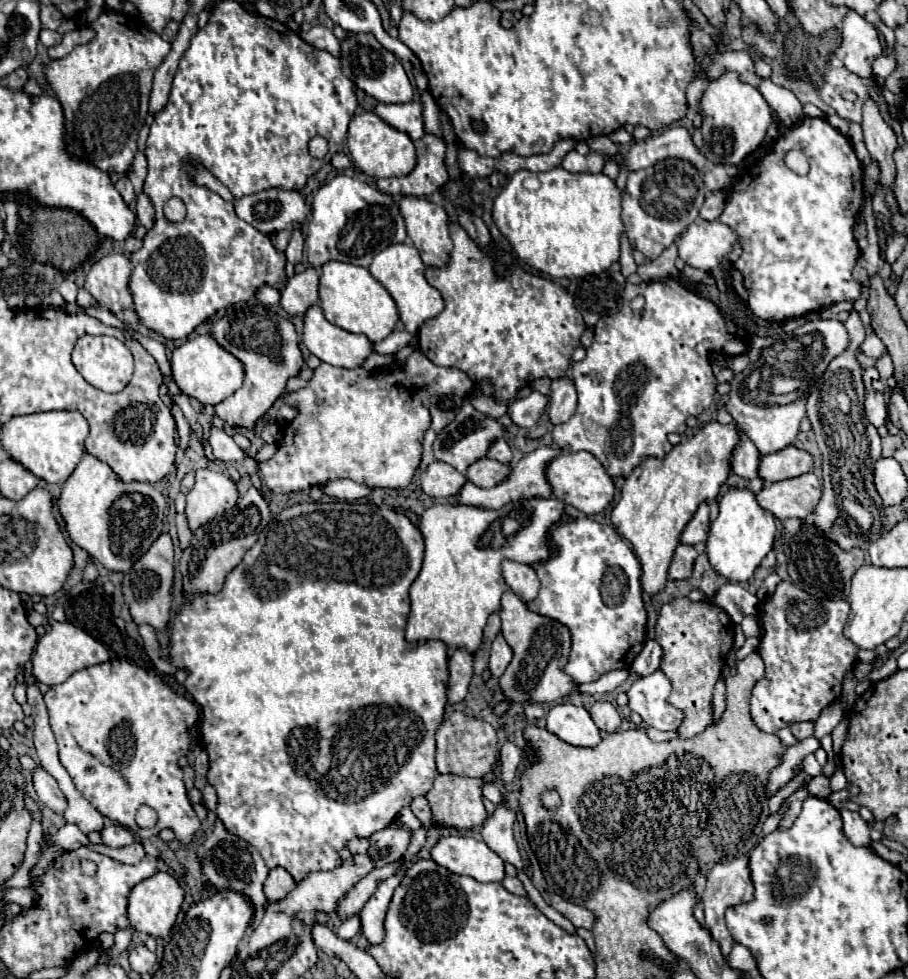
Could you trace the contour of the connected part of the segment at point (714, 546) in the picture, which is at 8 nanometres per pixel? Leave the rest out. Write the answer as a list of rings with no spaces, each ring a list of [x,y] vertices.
[[[731,488],[719,500],[719,516],[715,522],[711,522],[711,530],[705,542],[709,562],[725,580],[747,582],[759,568],[761,560],[773,550],[775,536],[775,518],[757,504],[753,492]]]

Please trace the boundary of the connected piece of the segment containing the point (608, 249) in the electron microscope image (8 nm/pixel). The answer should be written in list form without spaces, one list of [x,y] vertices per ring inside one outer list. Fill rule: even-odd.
[[[561,166],[549,172],[519,170],[497,194],[493,202],[493,220],[499,232],[509,240],[517,258],[551,278],[589,276],[607,270],[619,260],[619,236],[623,232],[621,192],[605,174],[569,174]]]

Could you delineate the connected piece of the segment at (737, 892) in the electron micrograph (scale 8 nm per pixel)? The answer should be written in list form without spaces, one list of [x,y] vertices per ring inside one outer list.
[[[749,854],[739,856],[731,862],[717,862],[709,872],[707,872],[707,886],[703,892],[703,906],[705,906],[705,926],[711,932],[711,936],[719,942],[723,956],[727,958],[733,946],[733,936],[725,926],[725,910],[731,906],[737,906],[741,902],[751,902],[755,898],[755,888],[751,880],[751,870],[749,870]]]

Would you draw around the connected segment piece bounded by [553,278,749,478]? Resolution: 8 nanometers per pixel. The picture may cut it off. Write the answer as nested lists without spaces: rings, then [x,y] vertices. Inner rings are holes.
[[[673,278],[651,282],[645,288],[627,284],[621,312],[615,316],[603,316],[595,324],[595,338],[593,344],[587,348],[585,360],[573,362],[571,366],[573,382],[579,394],[579,406],[569,422],[553,428],[553,442],[565,452],[579,452],[579,450],[591,452],[607,468],[609,476],[627,478],[631,470],[637,468],[649,456],[663,458],[673,448],[667,440],[667,434],[669,432],[683,434],[687,430],[685,420],[689,416],[701,414],[705,408],[711,406],[715,398],[715,376],[709,364],[709,352],[713,350],[713,344],[717,344],[717,352],[725,350],[727,354],[737,356],[747,350],[749,336],[735,322],[725,320],[713,302],[703,300],[697,294],[689,292]],[[635,296],[645,298],[645,310],[641,318],[633,318],[631,314],[629,302]],[[635,364],[637,364],[637,378],[629,374],[629,368]]]

